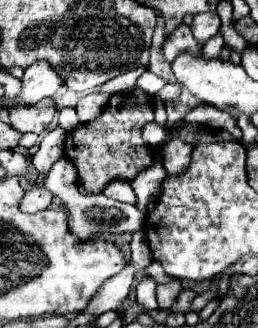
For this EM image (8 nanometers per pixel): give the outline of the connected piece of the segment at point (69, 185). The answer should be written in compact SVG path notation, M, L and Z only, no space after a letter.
M61 156L51 166L51 170L41 178L41 186L47 188L53 196L59 198L61 206L67 212L69 230L79 240L95 238L95 236L101 236L101 234L103 236L111 236L111 234L123 234L123 232L137 232L137 230L141 230L141 222L143 220L141 220L141 210L137 206L111 200L105 194L85 194L85 192L81 192L79 182L77 182L77 168L75 168L75 164L67 156Z

